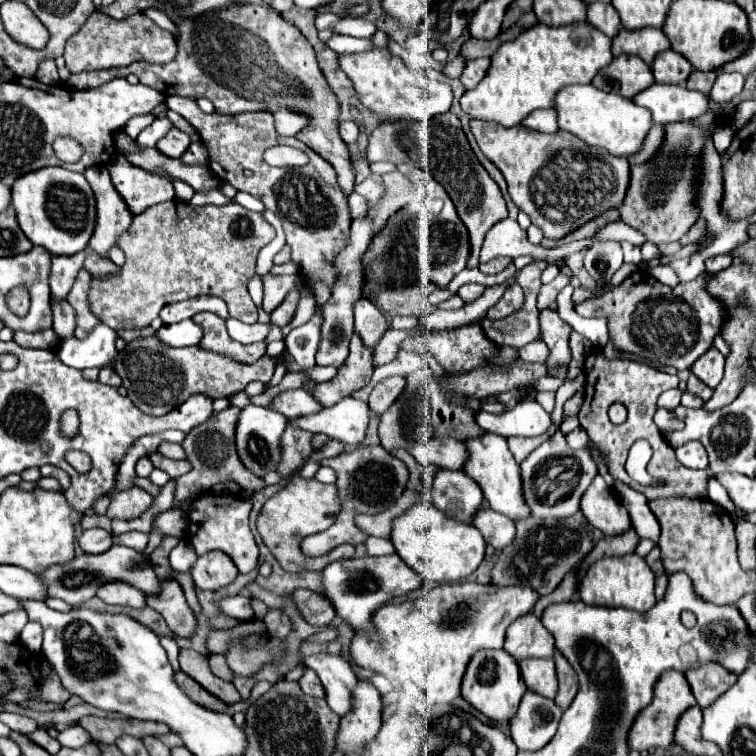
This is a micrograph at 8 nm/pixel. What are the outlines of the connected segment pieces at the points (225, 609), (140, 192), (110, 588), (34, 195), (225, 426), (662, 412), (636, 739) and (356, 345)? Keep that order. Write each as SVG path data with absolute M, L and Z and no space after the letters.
M233 595L233 597L223 597L219 603L217 603L219 611L223 615L229 615L233 619L249 619L253 617L253 611L251 611L251 603L247 597L243 595Z
M115 155L107 169L113 187L133 215L143 213L151 205L175 199L175 189L169 179L131 165L125 155Z
M111 581L107 585L101 585L99 599L103 599L109 605L129 605L129 607L145 607L145 595L139 593L139 589L135 589L133 585L127 585L125 581Z
M43 167L21 175L11 189L19 227L33 245L45 247L53 255L75 255L83 251L95 229L95 195L81 173L63 167Z
M229 405L227 409L213 413L203 425L197 425L195 429L191 429L185 437L185 441L181 443L181 447L187 453L187 461L191 463L191 471L181 475L177 479L177 491L175 491L175 499L177 501L185 501L185 499L195 499L201 491L209 491L211 487L219 485L219 483L227 483L227 481L237 481L243 489L257 489L261 491L265 485L259 477L255 477L253 473L249 473L243 463L237 457L237 449L235 449L235 425L237 425L237 417L239 417L239 407Z
M659 409L655 413L655 425L661 431L677 431L677 429L683 427L683 423L675 417L675 413L671 409Z
M673 669L663 673L663 677L659 677L659 681L655 683L655 697L651 699L651 705L643 707L639 711L639 717L635 717L635 725L631 725L631 733L629 733L629 751L647 751L649 747L655 749L663 749L667 745L673 743L675 737L675 725L677 719L681 717L683 711L687 711L691 705L695 705L695 697L689 689L689 683L685 679L683 673L675 673Z
M353 333L351 337L351 353L343 367L337 371L337 375L331 381L317 383L311 391L313 399L319 401L325 407L335 405L339 399L351 395L353 391L365 387L371 379L373 365L371 365L371 349L363 345L361 337Z

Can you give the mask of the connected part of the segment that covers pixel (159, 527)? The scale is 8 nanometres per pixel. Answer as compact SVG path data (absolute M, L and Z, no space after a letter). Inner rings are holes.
M171 509L171 511L165 511L161 513L155 523L153 523L153 529L149 533L149 547L145 551L143 557L149 557L153 553L153 549L159 547L161 539L167 537L167 535L173 535L173 537L185 537L185 529L187 529L187 517L185 517L185 511L181 509Z

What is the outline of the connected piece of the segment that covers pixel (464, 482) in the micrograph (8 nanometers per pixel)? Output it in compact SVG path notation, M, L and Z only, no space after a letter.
M439 469L437 473L431 473L431 487L435 507L457 521L471 521L483 503L479 485L463 471Z

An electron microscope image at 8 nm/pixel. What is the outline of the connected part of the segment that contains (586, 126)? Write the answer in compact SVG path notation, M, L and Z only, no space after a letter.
M569 85L567 89L561 89L555 95L553 107L557 111L559 131L567 131L583 139L587 145L603 147L619 157L639 151L643 137L651 129L651 113L647 109L633 105L631 99L599 91L593 85Z

